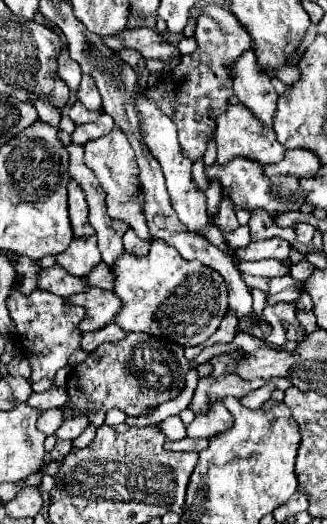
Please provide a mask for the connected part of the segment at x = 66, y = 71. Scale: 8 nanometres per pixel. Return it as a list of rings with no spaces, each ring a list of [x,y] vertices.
[[[61,51],[61,55],[59,55],[59,69],[57,69],[57,73],[59,73],[59,77],[65,81],[65,85],[71,89],[71,93],[75,93],[77,89],[79,89],[79,83],[81,83],[81,77],[83,77],[83,73],[81,73],[81,67],[79,67],[79,63],[77,61],[73,61],[71,57],[69,57],[69,51]]]

